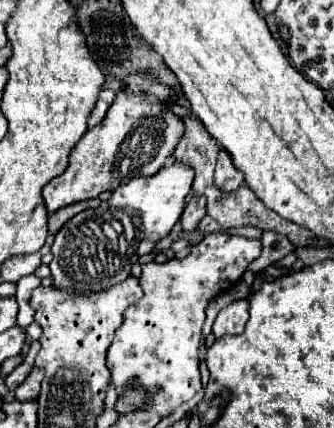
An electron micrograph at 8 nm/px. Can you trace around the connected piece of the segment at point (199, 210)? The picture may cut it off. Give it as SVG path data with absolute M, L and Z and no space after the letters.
M191 196L179 222L181 222L185 232L193 232L193 230L197 230L203 216L205 216L205 198L203 196Z

